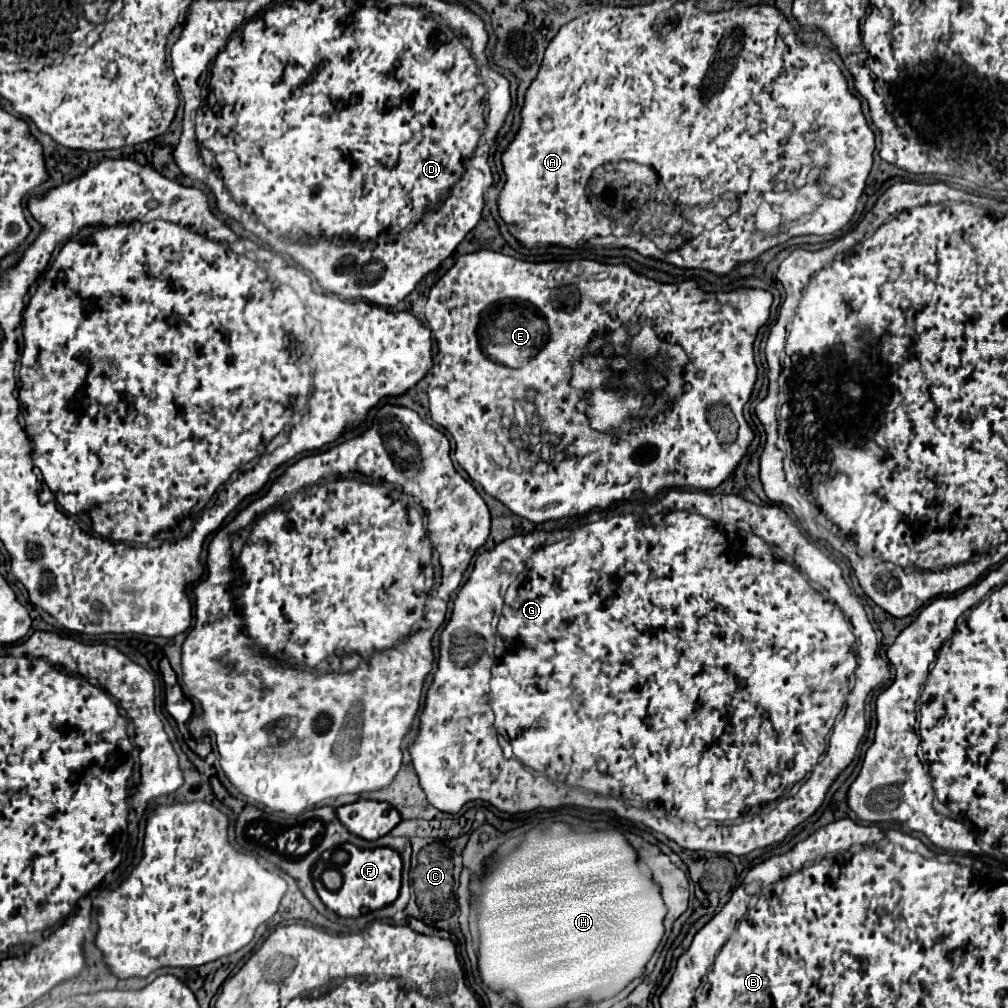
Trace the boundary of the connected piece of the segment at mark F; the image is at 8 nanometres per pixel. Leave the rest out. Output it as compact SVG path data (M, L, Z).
M352 846L350 848L350 860L346 866L340 868L340 874L344 878L344 884L338 892L327 890L320 879L314 879L313 884L317 894L330 910L334 910L338 916L360 916L362 908L368 910L378 910L388 904L392 904L398 898L400 892L400 878L402 878L402 858L396 850L392 848L372 848L372 850L362 850Z

